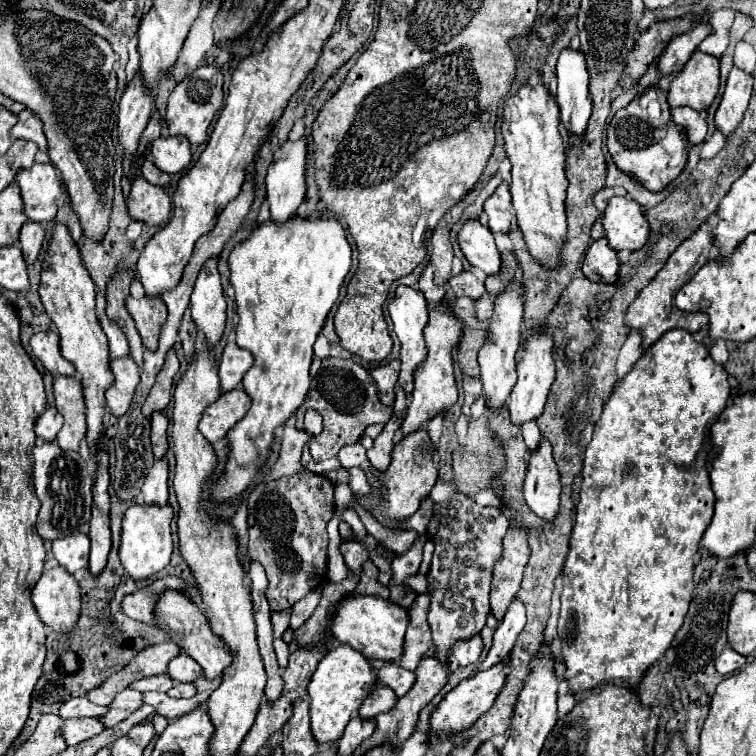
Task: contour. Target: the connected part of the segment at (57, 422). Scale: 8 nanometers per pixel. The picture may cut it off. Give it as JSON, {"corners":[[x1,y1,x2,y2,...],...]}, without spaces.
{"corners":[[48,408,38,420,36,420,36,436,42,440,42,442,52,442,56,438,56,434,60,432,62,428,62,416,60,412,56,412,56,408]]}

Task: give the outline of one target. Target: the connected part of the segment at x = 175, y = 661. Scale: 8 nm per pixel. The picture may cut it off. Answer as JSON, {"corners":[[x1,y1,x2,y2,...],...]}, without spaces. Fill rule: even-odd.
{"corners":[[178,654,168,664,168,676,176,682,194,682,196,676,202,676,202,668,190,656]]}

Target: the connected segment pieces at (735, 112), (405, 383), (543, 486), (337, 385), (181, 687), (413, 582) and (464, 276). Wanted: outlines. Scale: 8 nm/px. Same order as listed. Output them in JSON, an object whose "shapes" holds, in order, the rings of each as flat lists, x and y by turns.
{"shapes":[[[734,66,728,74,726,90,724,90,722,102,716,110,716,128,720,128,724,132,724,136,734,132,734,128,744,118,750,96,752,96,752,74]],[[398,286,396,288,396,296,394,300,388,304,388,312,390,312,390,318,392,318,392,324,394,324,394,332,400,340,400,374,398,374,398,384,400,388,406,392,406,396,412,394,412,386,414,386,414,370,416,366,424,360,426,356,426,344,424,344,424,326,428,324,428,308,426,308,426,300,424,300,424,294,414,290,414,288,408,288,408,286]],[[542,440,540,446,532,452,528,464,524,482,526,504,536,516,552,522,558,514,560,490,560,472,552,458,552,446,548,444,548,440]],[[314,358,310,376,312,376,310,390,304,398,304,404,296,410,296,428,302,428,304,414,308,408,314,408,322,416,322,426,324,426,322,432,310,438,310,454,316,462,334,458,342,446,358,442,366,426,376,422,386,424,386,420,392,416,392,408,376,400,376,384,372,384,370,372,352,360]],[[174,684,166,694,172,698,192,698,196,694,196,686,194,684]],[[418,574,418,576,408,576,406,580,404,580,405,586,410,586,414,592,427,592,427,578,424,574]],[[462,270,458,276,450,278,450,286,456,296,468,296,472,300,478,300,484,294,484,282,476,278,476,274]]]}

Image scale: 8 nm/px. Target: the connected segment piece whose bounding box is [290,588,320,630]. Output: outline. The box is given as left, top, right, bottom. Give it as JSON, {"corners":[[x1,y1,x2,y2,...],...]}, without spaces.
{"corners":[[320,588,312,590,308,596,304,596,304,600,296,602,292,606,292,618,290,618,290,628,296,630,300,628,300,624,304,624,304,620,308,620,308,616,312,616,316,604,320,602]]}

